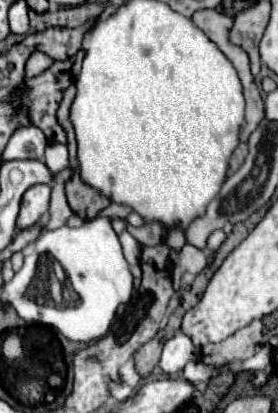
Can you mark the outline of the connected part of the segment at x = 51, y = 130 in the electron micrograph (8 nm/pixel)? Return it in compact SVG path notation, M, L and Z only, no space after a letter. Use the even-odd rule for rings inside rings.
M80 50L74 58L68 58L68 60L62 60L62 62L54 62L54 64L50 66L50 70L44 70L40 76L26 80L26 92L24 92L24 96L22 96L22 102L30 108L30 120L32 120L32 124L38 126L38 128L46 134L46 138L48 138L50 144L54 144L54 142L68 144L66 132L64 132L64 128L62 128L62 126L58 124L58 120L56 120L56 110L58 110L58 106L60 106L60 100L62 100L64 90L66 90L70 84L76 82L78 74L80 74L80 68L82 68L82 58L84 58L84 54L82 54L82 50Z

